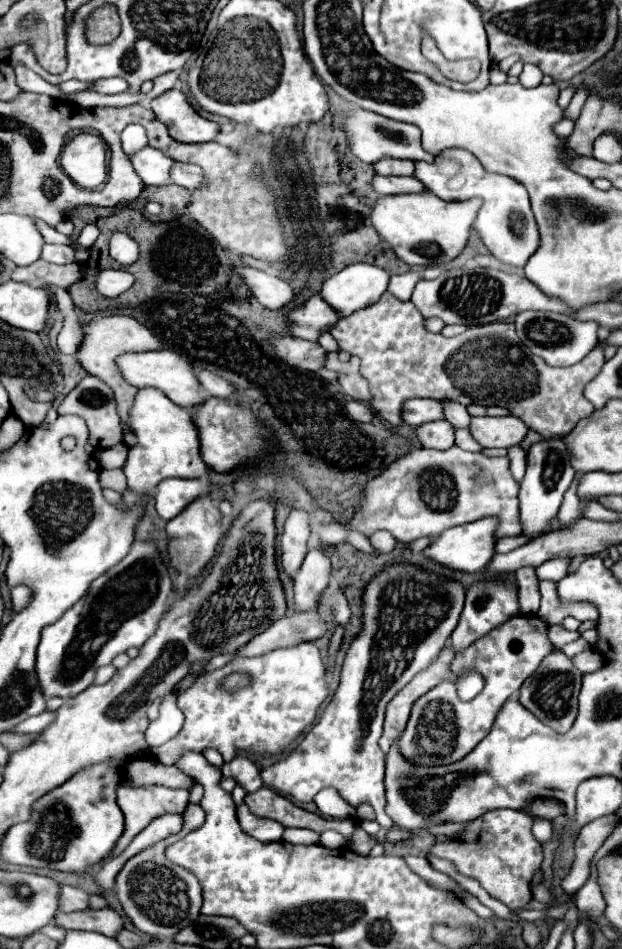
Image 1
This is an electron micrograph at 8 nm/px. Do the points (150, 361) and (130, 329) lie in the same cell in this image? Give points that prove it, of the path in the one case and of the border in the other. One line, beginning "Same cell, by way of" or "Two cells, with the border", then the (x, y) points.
Two cells, with the border (137, 389), (122, 378), (115, 363), (116, 358), (126, 352), (147, 352), (164, 348)

